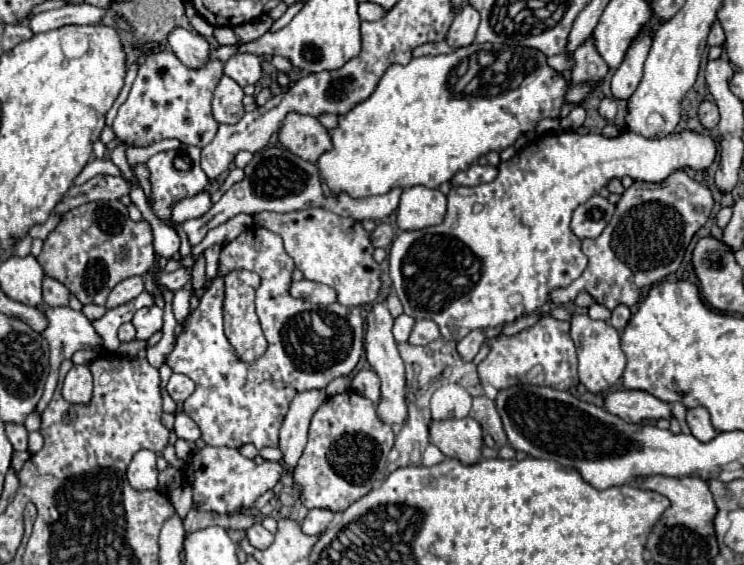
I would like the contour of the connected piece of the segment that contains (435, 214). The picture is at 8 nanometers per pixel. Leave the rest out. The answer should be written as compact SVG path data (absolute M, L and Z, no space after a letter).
M413 186L401 194L397 226L401 230L423 230L425 226L437 226L443 222L445 210L447 198L441 194L441 190Z

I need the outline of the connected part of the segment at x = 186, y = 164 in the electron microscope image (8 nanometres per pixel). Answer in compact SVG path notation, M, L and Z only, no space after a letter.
M185 146L185 154L157 154L157 156L149 158L147 168L151 172L153 212L157 214L159 220L163 220L163 222L169 220L169 216L171 216L171 204L173 202L203 192L203 188L209 182L209 178L205 176L205 172L199 166L199 154L201 154L201 148L197 148L197 146Z

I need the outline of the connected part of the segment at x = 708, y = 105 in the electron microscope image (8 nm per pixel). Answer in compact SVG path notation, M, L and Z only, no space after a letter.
M705 100L705 102L699 106L699 118L701 118L701 124L703 124L707 130L713 130L713 128L717 126L717 122L719 122L717 104Z

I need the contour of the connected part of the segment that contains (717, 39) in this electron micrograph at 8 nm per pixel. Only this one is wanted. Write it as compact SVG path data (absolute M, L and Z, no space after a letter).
M715 22L709 32L709 46L723 46L723 44L725 44L725 32L723 32L721 24Z

